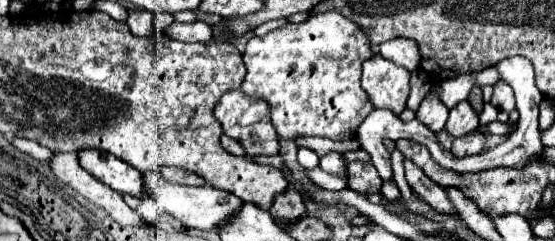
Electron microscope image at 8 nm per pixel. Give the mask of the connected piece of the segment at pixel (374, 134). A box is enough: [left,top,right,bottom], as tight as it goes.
[357,110,455,180]

